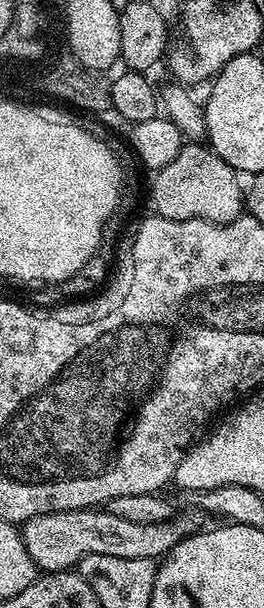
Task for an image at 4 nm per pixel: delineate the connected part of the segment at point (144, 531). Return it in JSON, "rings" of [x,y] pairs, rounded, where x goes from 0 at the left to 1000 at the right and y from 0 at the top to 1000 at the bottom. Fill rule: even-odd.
{"rings":[[[352,834],[341,837],[284,837],[231,844],[144,847],[129,854],[87,859],[83,875],[98,906],[114,906],[114,919],[129,919],[140,938],[167,942],[235,942],[299,931],[326,913],[432,913],[447,919],[614,919],[667,898],[678,890],[720,880],[761,875],[792,862],[792,845],[754,834],[708,834],[670,842],[636,857],[614,860],[492,860],[492,854],[413,844],[405,836]]]}

